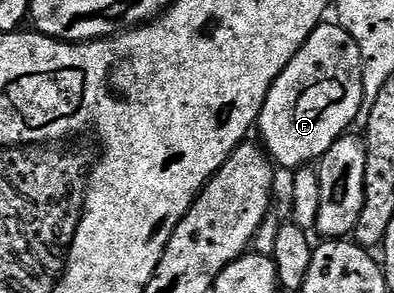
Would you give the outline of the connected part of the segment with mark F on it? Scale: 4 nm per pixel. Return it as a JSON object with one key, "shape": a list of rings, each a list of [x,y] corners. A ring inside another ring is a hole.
{"shape":[[[317,26],[300,48],[300,52],[296,52],[288,68],[284,68],[284,72],[270,85],[266,102],[262,105],[262,115],[256,123],[257,133],[262,133],[261,145],[271,159],[281,169],[283,166],[287,172],[309,167],[317,163],[318,159],[324,156],[324,152],[328,152],[328,148],[332,148],[332,144],[336,144],[336,140],[353,127],[361,103],[362,57],[356,40],[348,36],[343,26]]]}

